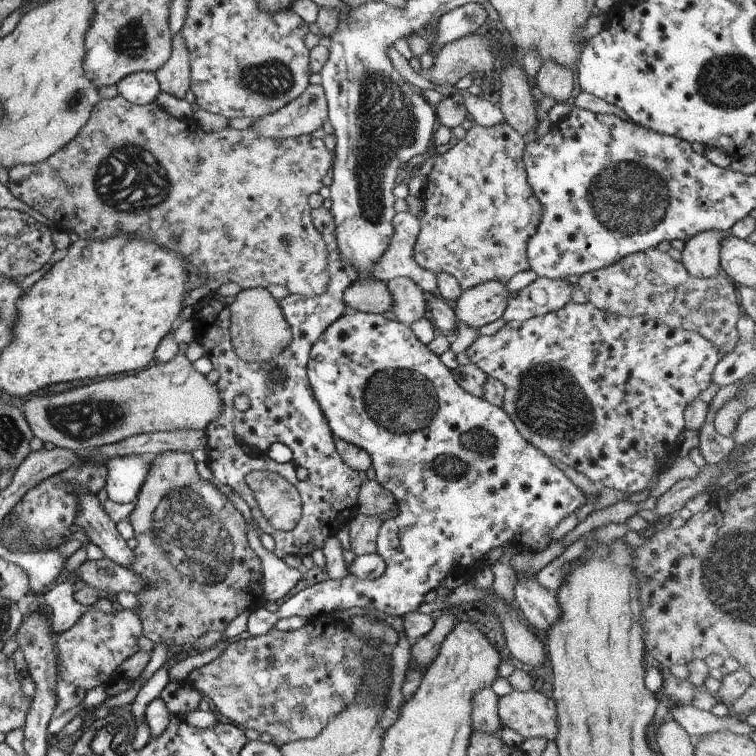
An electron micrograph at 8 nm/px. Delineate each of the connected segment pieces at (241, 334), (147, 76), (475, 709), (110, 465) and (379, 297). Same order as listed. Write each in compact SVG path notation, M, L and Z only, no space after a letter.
M265 287L241 289L234 296L235 300L228 303L228 334L231 337L232 348L245 361L271 362L291 341L291 334L277 301L267 292Z
M151 72L129 74L117 85L117 95L133 105L145 105L155 102L160 89Z
M489 687L474 693L470 715L473 730L497 734L501 728L496 712L497 700L498 696Z
M150 454L105 459L107 473L104 489L107 499L117 504L135 500L144 477L148 474L149 463L152 463Z
M362 277L343 293L342 300L348 311L362 311L381 315L392 306L386 284L374 278Z

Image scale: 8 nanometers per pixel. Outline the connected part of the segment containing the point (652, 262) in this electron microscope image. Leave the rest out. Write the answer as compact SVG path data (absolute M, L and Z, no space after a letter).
M652 247L626 255L610 266L574 279L574 282L587 303L599 311L625 317L643 316L671 329L695 332L705 338L720 356L736 346L736 323L741 314L737 288L721 272L709 279L691 277L681 262L675 262L667 253Z

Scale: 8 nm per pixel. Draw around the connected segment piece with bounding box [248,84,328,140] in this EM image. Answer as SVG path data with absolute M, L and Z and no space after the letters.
M309 84L300 96L285 104L284 108L255 119L255 122L248 127L248 130L259 137L267 139L285 139L288 137L309 135L321 127L325 118L328 118L328 115L323 90L320 85Z

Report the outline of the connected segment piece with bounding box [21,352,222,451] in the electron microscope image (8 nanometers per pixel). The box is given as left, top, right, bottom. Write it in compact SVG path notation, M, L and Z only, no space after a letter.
M183 352L176 354L177 356L168 362L153 364L153 366L143 368L129 376L105 378L105 380L89 382L85 386L77 386L77 388L71 388L65 392L32 396L21 407L22 416L25 418L32 437L49 447L75 451L97 449L142 433L204 430L210 421L220 415L222 400L218 396L214 384L209 384L205 376L199 375L191 367L191 363L183 356Z

